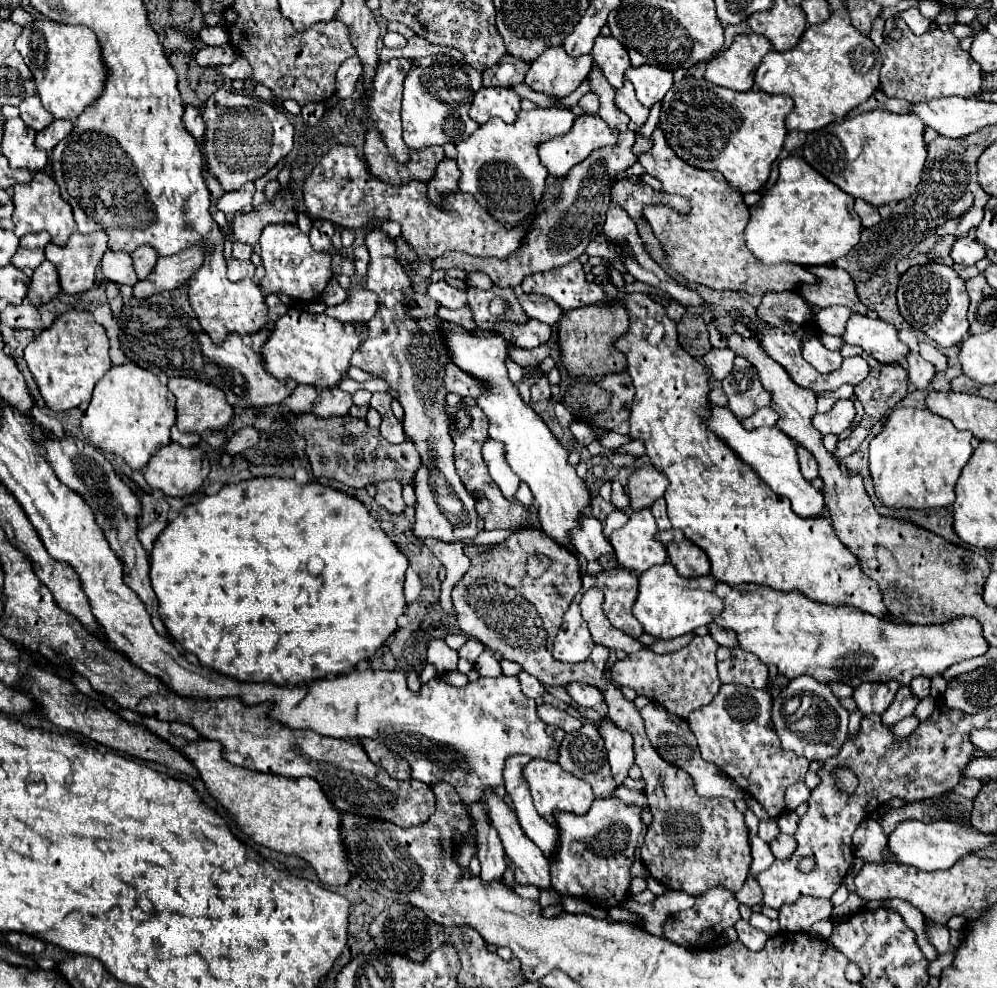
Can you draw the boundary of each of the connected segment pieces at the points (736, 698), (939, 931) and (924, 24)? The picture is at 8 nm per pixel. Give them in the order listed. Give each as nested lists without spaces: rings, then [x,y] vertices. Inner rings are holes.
[[[729,683],[721,685],[709,705],[693,711],[687,723],[699,741],[701,757],[737,781],[737,785],[751,793],[771,817],[779,817],[785,811],[785,789],[805,779],[809,759],[781,749],[781,741],[777,741],[777,733],[773,733],[771,705],[773,697],[769,689],[749,689]]]
[[[937,923],[927,925],[927,935],[929,935],[929,941],[937,947],[937,951],[939,951],[941,955],[945,955],[945,953],[955,953],[955,951],[957,951],[957,947],[953,947],[953,945],[949,943],[949,929],[947,929],[947,927],[937,925]]]
[[[909,7],[909,9],[905,9],[905,11],[895,13],[895,19],[897,19],[897,21],[903,21],[915,35],[923,35],[923,33],[929,29],[929,25],[933,23],[933,21],[929,21],[927,17],[923,17],[917,7]]]

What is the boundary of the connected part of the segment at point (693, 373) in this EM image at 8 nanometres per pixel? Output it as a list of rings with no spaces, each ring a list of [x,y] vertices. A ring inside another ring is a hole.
[[[621,293],[617,299],[625,303],[631,313],[629,331],[615,343],[617,349],[627,355],[627,371],[635,385],[635,399],[631,405],[631,437],[645,443],[647,455],[651,457],[655,469],[667,475],[669,487],[665,491],[665,501],[671,527],[681,529],[691,543],[707,553],[711,561],[711,575],[727,585],[755,583],[785,593],[799,591],[815,603],[833,607],[851,605],[875,617],[887,617],[889,611],[881,599],[877,583],[861,571],[855,555],[835,535],[831,521],[825,517],[797,517],[785,497],[773,493],[751,467],[737,459],[737,455],[705,427],[703,415],[709,401],[709,377],[705,367],[685,353],[685,349],[681,349],[677,343],[677,329],[675,323],[665,315],[665,307],[655,303],[647,293]],[[657,323],[665,327],[665,335],[659,343],[651,345],[647,337]]]

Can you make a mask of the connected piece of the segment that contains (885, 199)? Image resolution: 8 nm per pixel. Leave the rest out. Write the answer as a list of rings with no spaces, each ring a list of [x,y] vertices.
[[[869,111],[809,133],[803,145],[803,159],[847,195],[881,207],[915,193],[927,159],[923,131],[925,125],[915,115]]]

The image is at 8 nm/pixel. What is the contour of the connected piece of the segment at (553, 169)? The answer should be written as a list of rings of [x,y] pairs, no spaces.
[[[581,115],[569,133],[539,145],[539,159],[551,175],[565,177],[567,171],[589,157],[591,151],[617,143],[617,131],[607,127],[599,115]]]

